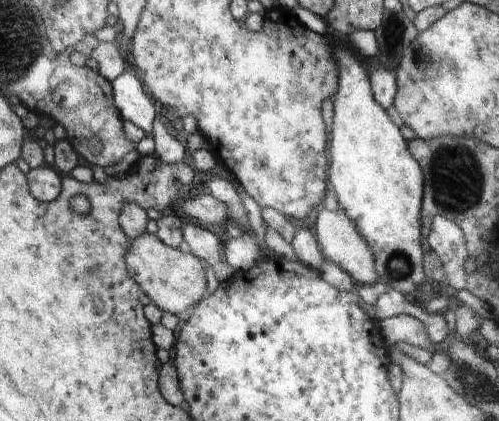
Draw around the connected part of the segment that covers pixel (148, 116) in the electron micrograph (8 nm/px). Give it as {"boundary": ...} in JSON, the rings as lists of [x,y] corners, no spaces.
{"boundary":[[[129,68],[111,82],[115,105],[123,120],[129,120],[145,132],[136,150],[139,155],[152,155],[155,150],[153,139],[154,119],[159,115],[155,103],[143,90],[143,83],[138,74]]]}

